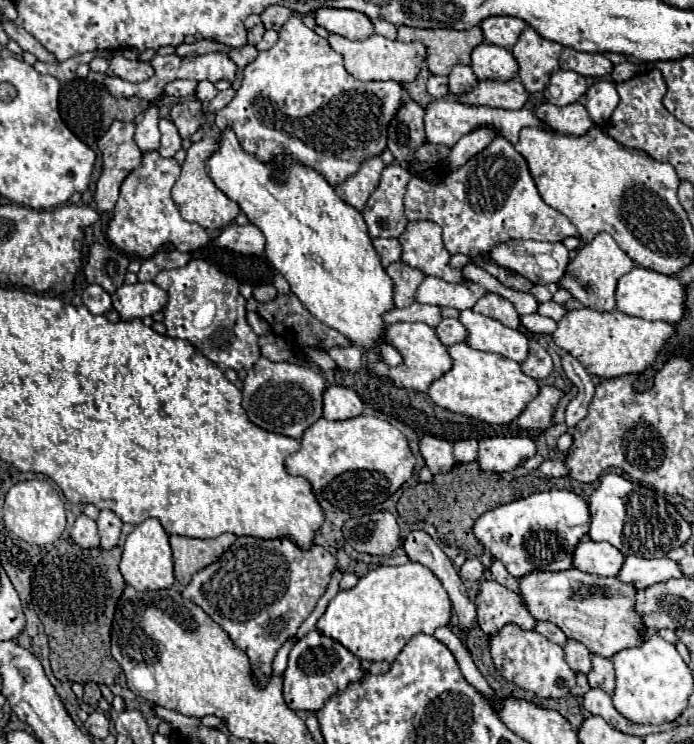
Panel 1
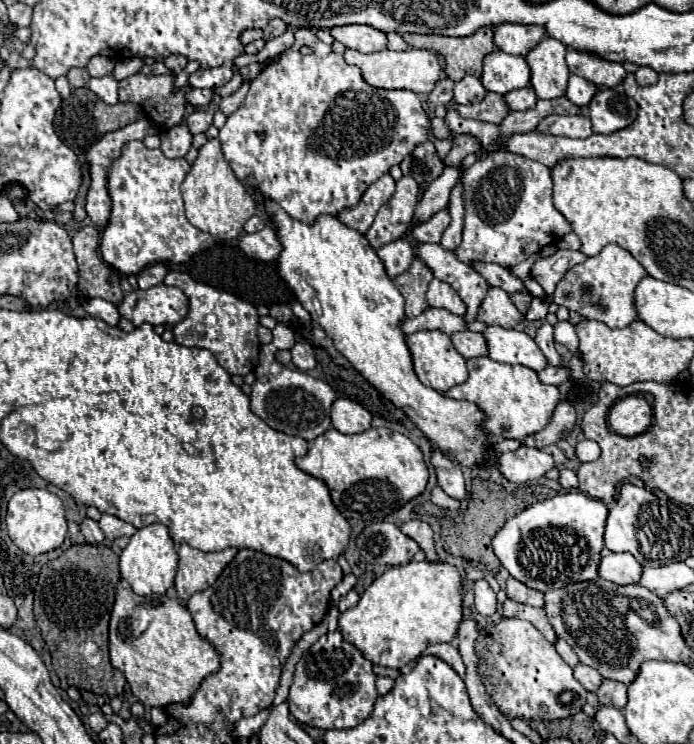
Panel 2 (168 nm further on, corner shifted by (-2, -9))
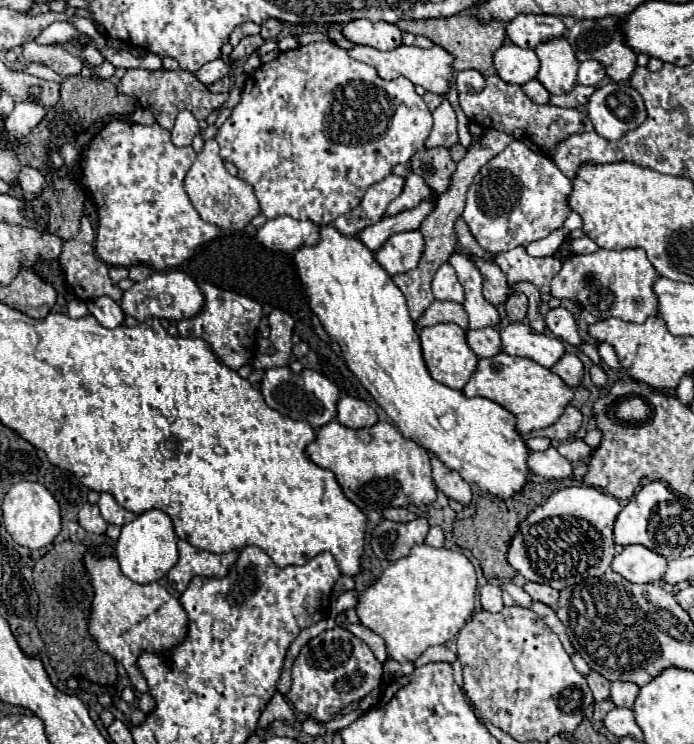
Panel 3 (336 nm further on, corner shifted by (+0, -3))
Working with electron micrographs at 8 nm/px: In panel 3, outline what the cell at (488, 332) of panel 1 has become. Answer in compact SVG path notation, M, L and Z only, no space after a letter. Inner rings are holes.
M508 323L506 327L500 327L500 339L504 353L532 359L548 369L564 355L560 339L538 335L524 323Z

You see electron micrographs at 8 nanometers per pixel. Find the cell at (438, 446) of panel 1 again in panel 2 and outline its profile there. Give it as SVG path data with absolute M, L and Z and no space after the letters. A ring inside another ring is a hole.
M434 451L432 453L432 465L436 469L436 477L438 477L438 485L454 499L462 501L466 499L466 487L464 487L464 477L462 477L462 469L458 465L454 465L442 451Z

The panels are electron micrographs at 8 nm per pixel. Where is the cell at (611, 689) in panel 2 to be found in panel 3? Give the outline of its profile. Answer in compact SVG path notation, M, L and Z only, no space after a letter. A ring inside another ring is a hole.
M614 681L610 685L610 699L614 701L616 707L632 707L636 693L638 693L638 685L634 685L634 683Z

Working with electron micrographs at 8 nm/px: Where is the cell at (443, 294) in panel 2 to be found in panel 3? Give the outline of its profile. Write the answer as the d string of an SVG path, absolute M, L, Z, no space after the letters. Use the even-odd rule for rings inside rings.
M444 263L434 279L432 279L432 293L438 301L456 301L456 303L462 303L464 301L464 289L456 277L456 271Z

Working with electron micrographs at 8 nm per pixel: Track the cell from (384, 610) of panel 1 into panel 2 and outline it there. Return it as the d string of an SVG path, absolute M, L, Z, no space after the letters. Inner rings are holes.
M410 561L402 567L390 567L364 591L358 605L340 615L340 633L354 643L368 661L382 667L400 669L420 657L430 643L450 643L462 621L462 573L446 561Z

